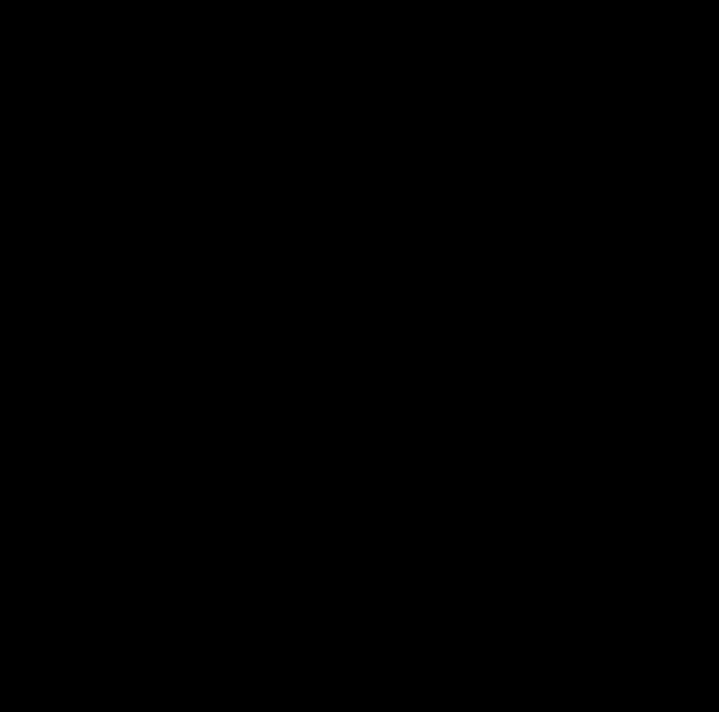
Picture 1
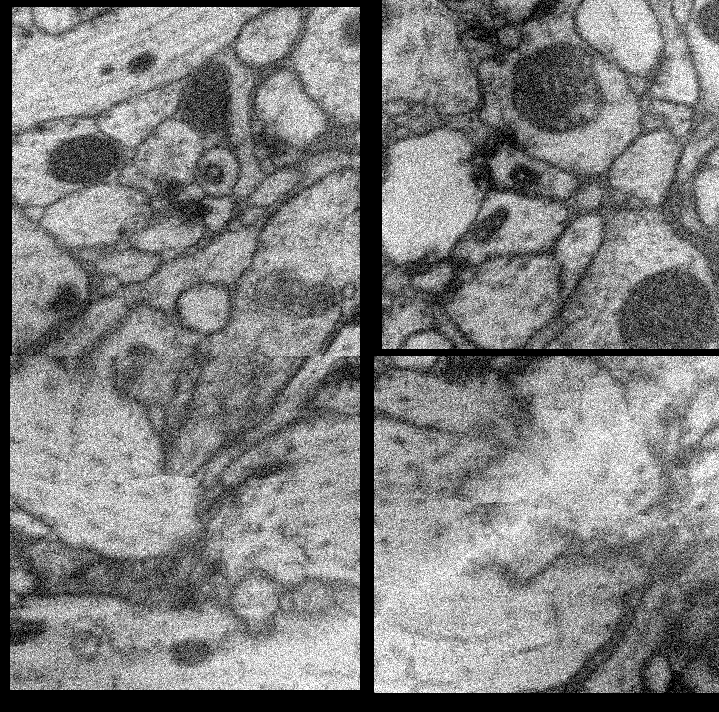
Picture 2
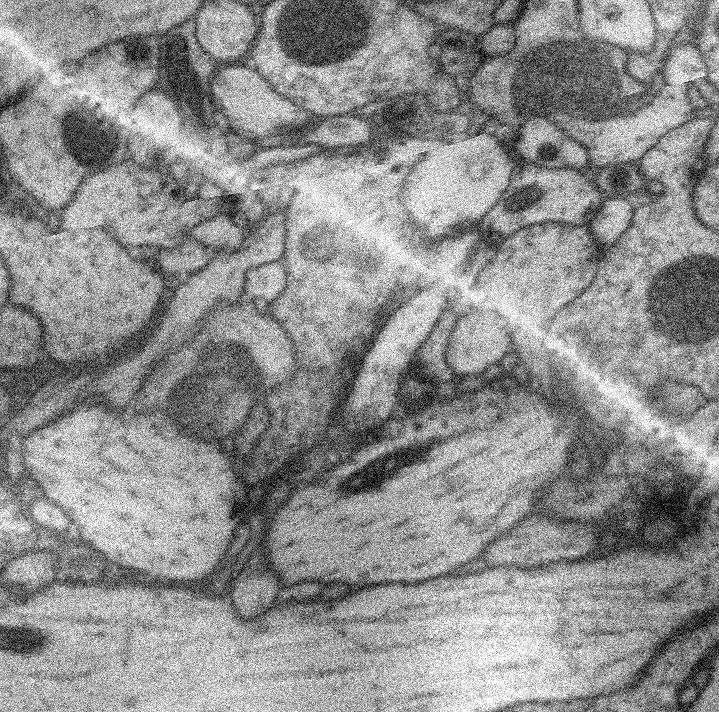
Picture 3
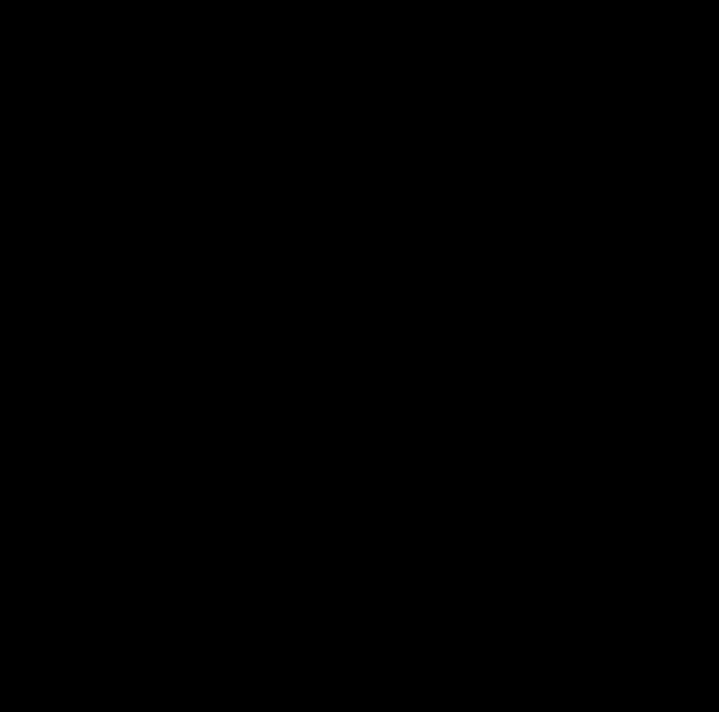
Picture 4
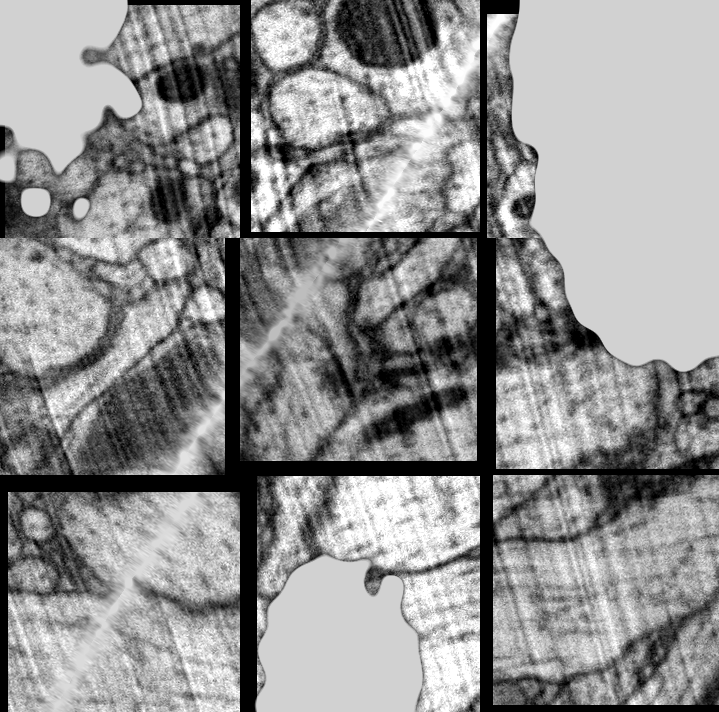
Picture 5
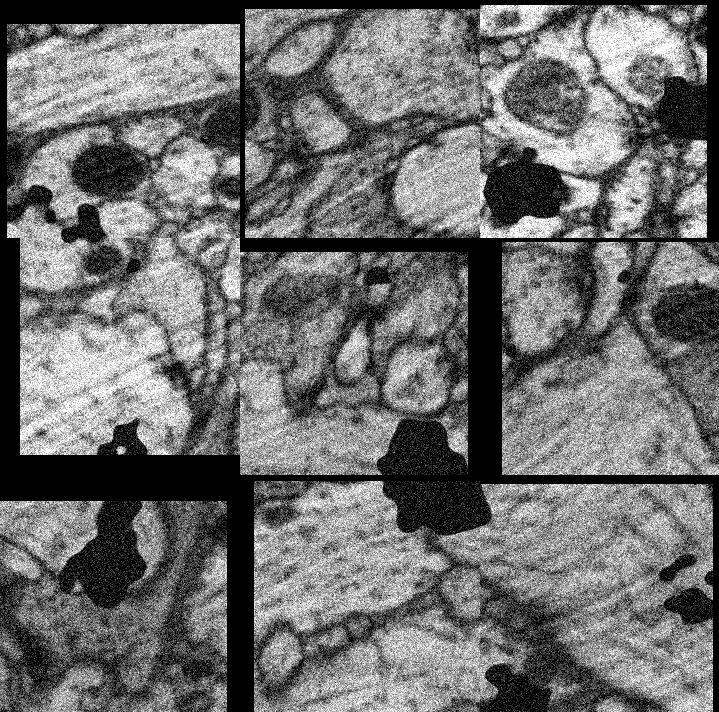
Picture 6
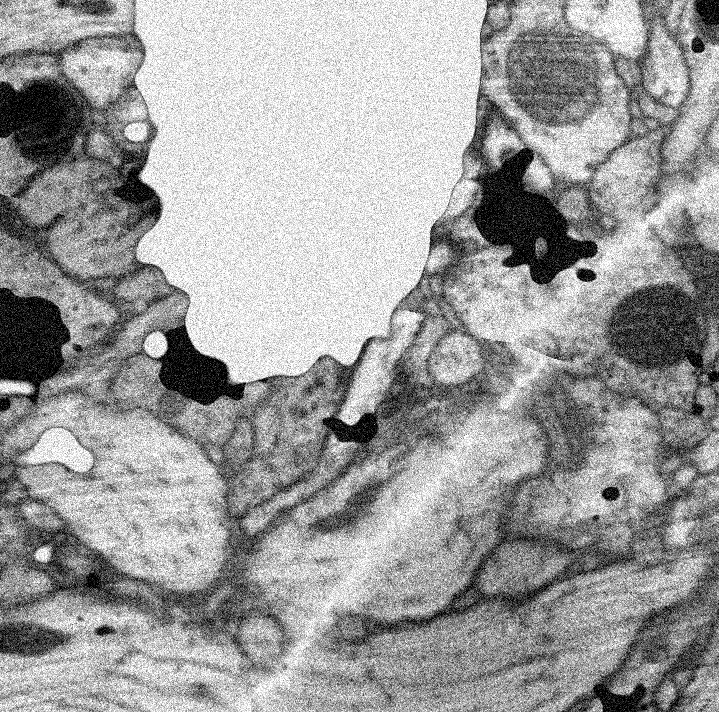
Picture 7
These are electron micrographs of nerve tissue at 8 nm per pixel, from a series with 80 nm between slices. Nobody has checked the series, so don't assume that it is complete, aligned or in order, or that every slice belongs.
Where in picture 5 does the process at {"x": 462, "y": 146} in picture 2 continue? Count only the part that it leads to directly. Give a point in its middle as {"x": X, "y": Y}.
{"x": 474, "y": 175}

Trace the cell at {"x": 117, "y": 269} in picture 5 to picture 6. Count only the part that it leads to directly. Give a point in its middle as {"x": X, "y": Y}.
{"x": 193, "y": 240}

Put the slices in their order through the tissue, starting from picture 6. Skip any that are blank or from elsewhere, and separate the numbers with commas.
6, 2, 7, 3, 5

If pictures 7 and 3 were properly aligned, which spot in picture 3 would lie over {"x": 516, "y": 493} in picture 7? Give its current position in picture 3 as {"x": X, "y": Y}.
{"x": 527, "y": 489}

